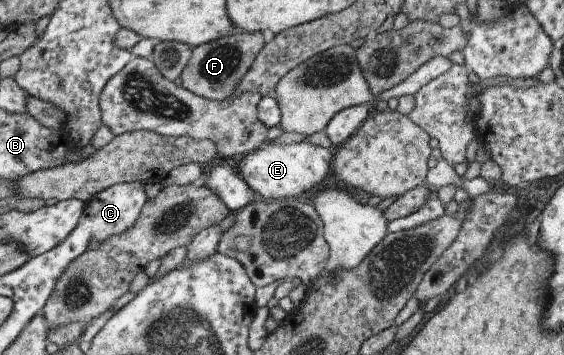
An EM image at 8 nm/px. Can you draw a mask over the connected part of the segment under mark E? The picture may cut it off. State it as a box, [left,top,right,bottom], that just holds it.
[231,141,333,200]

